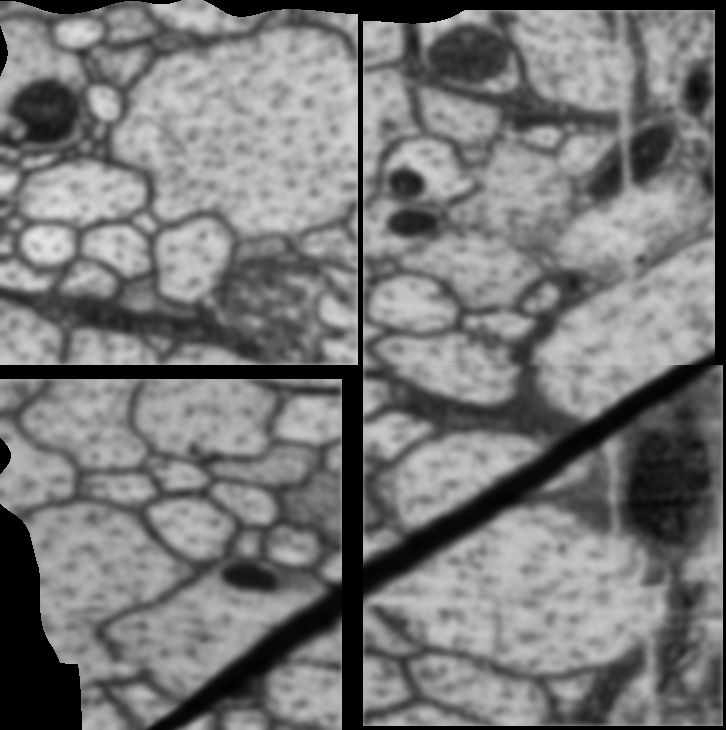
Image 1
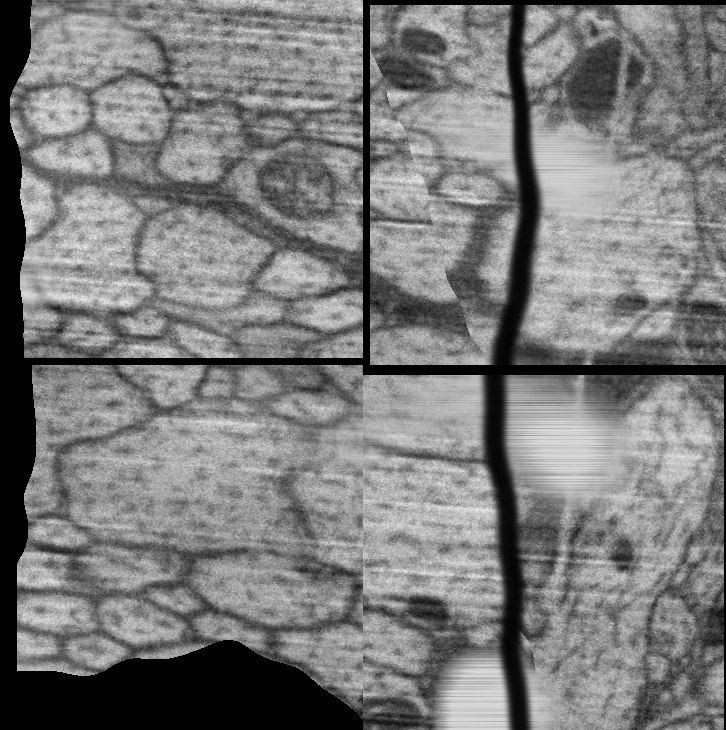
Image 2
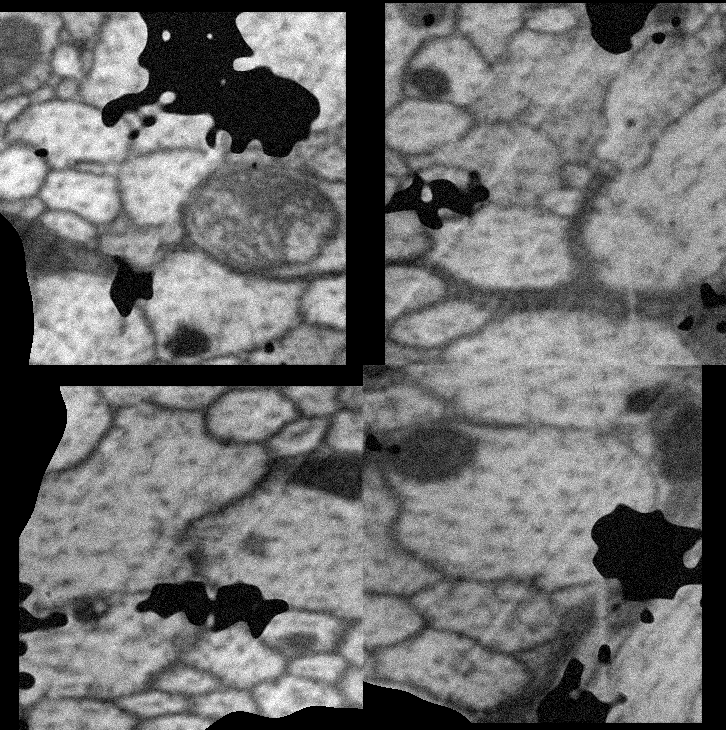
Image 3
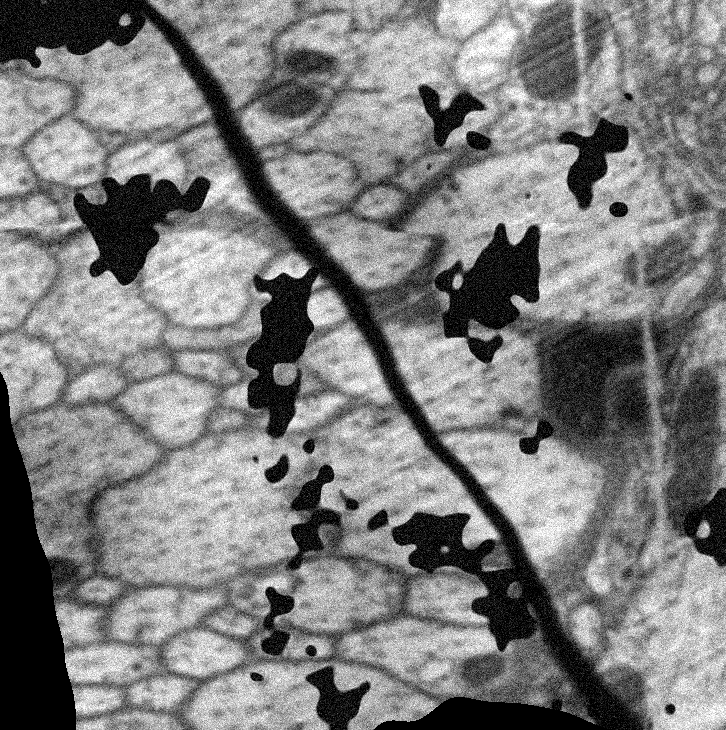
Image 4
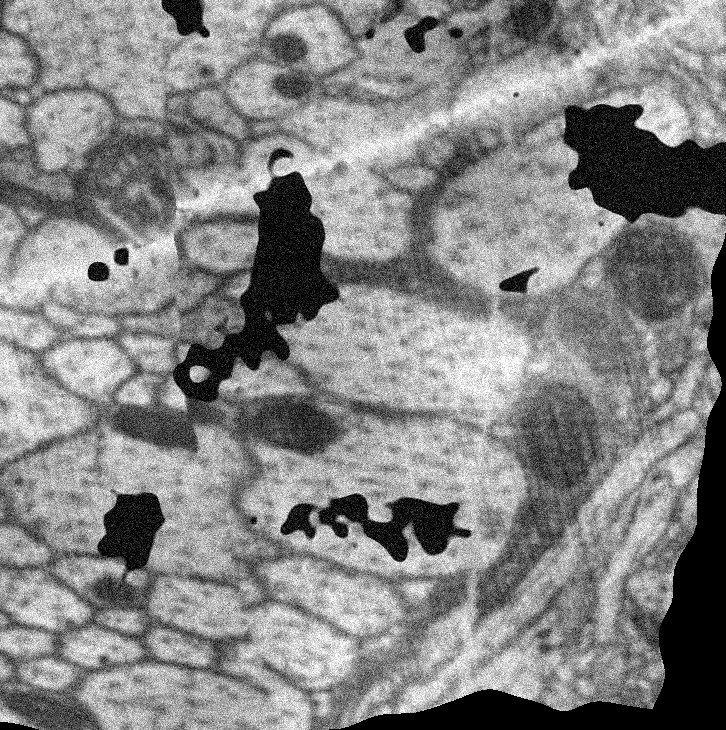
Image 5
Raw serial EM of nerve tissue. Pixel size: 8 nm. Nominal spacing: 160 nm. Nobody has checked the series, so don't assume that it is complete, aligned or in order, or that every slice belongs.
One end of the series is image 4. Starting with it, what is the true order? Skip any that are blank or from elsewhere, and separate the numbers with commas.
4, 2, 1, 5, 3

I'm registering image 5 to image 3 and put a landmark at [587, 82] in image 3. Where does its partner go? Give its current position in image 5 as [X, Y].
[457, 76]

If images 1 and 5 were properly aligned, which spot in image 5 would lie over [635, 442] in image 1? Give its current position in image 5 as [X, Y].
[513, 364]

